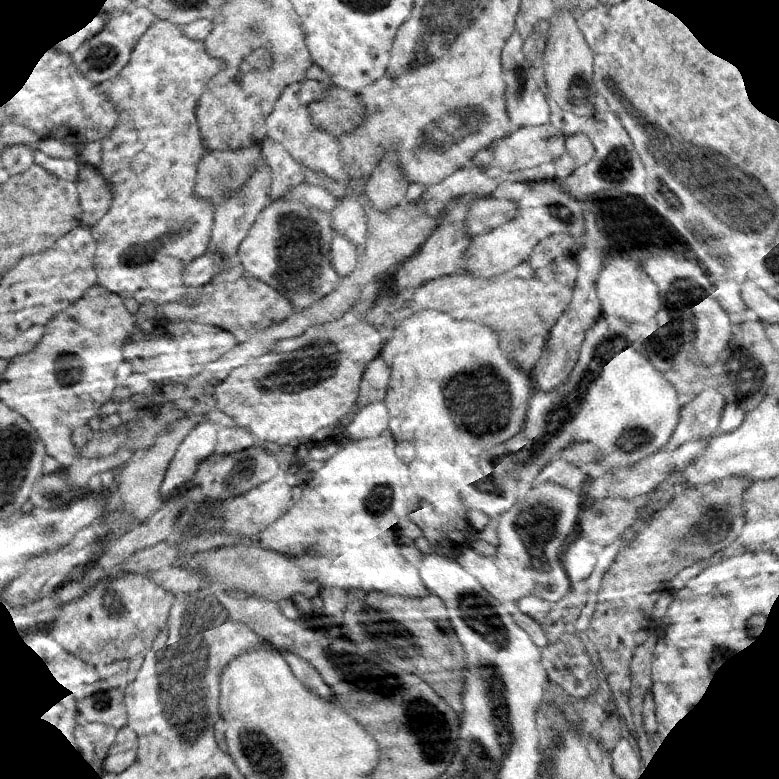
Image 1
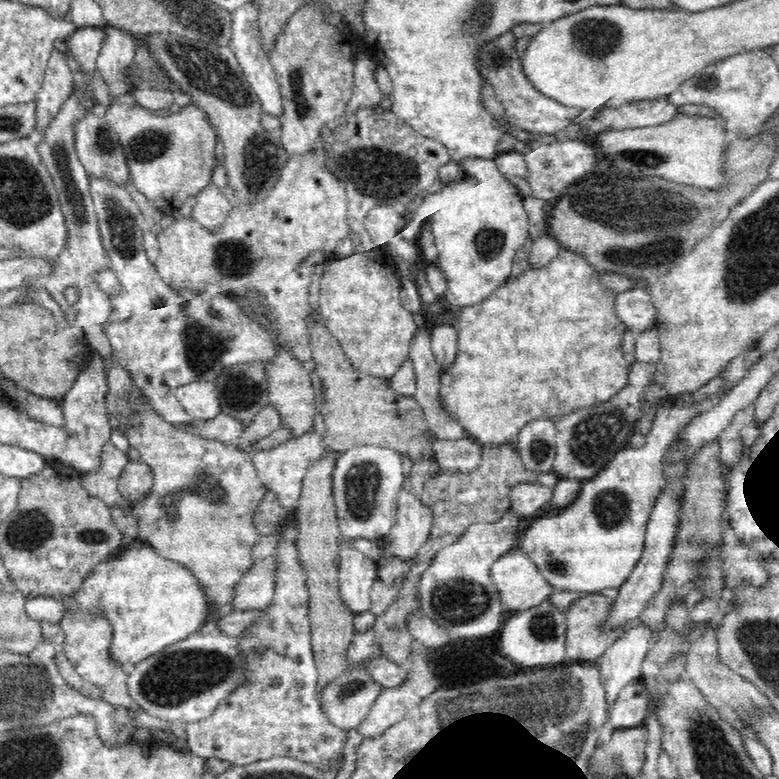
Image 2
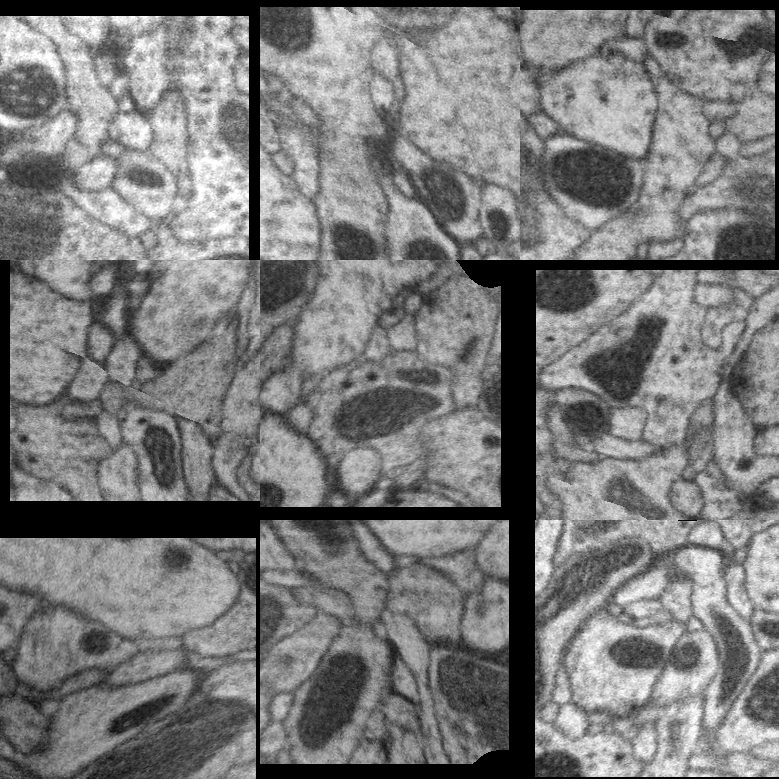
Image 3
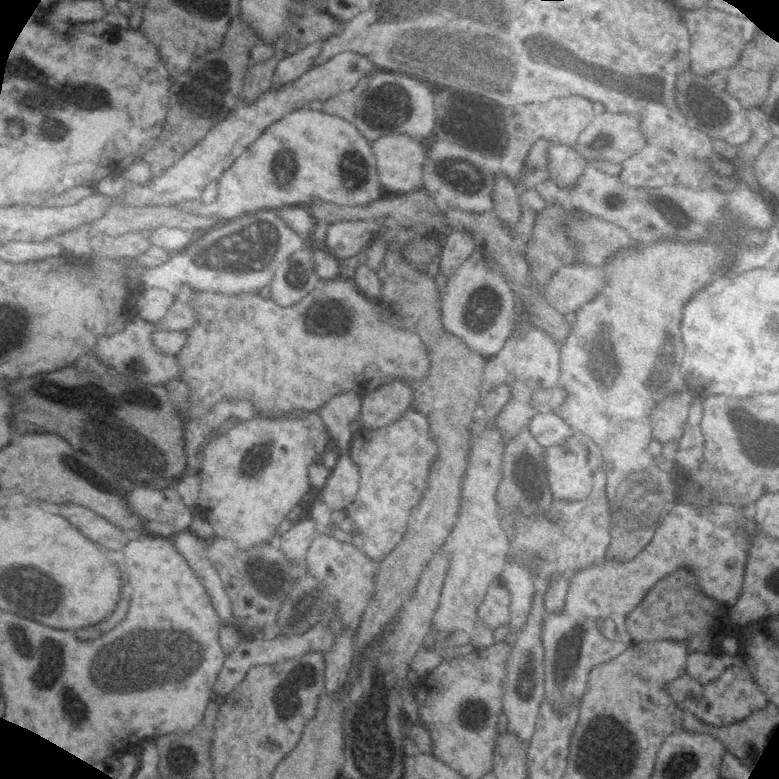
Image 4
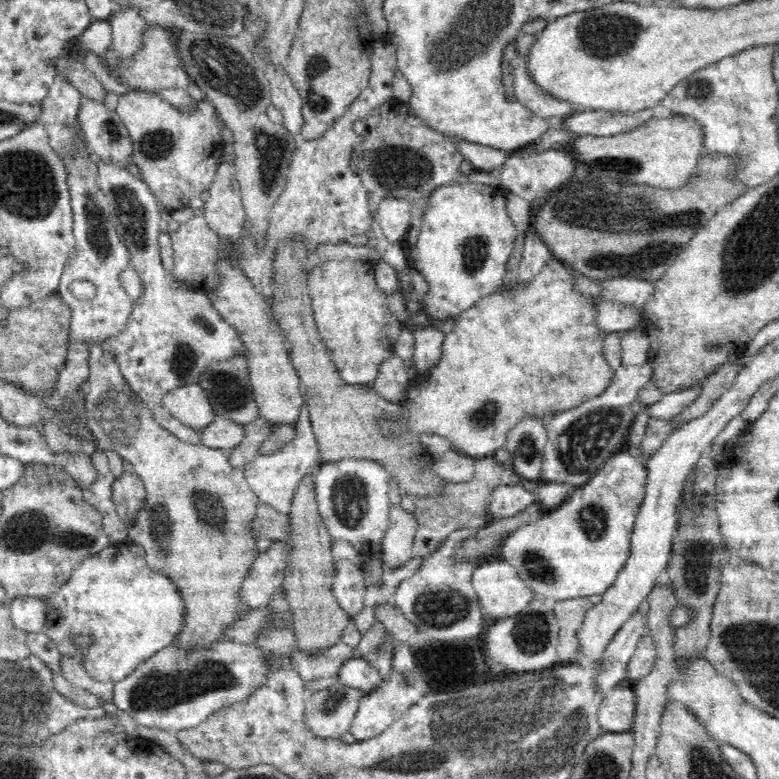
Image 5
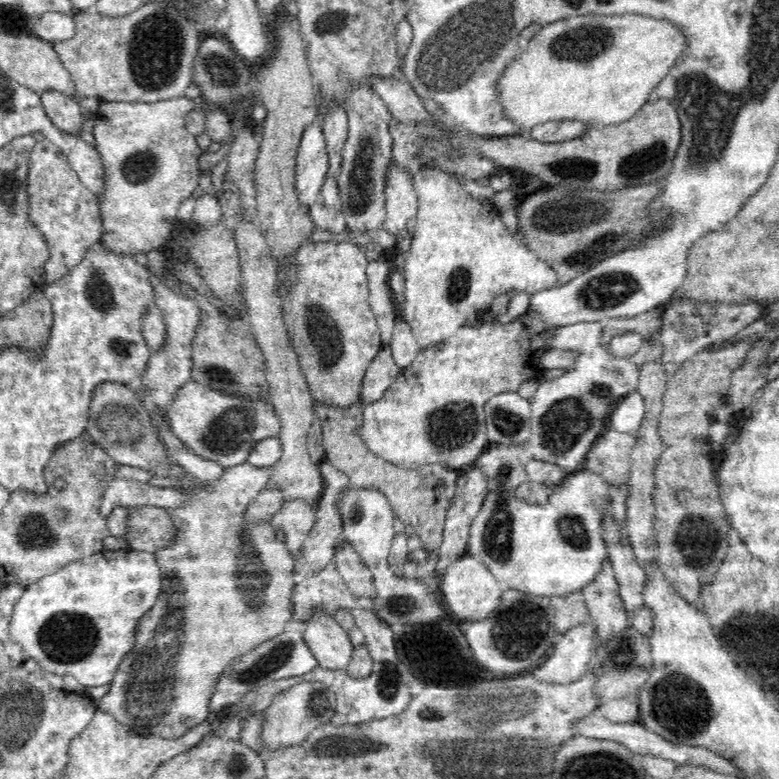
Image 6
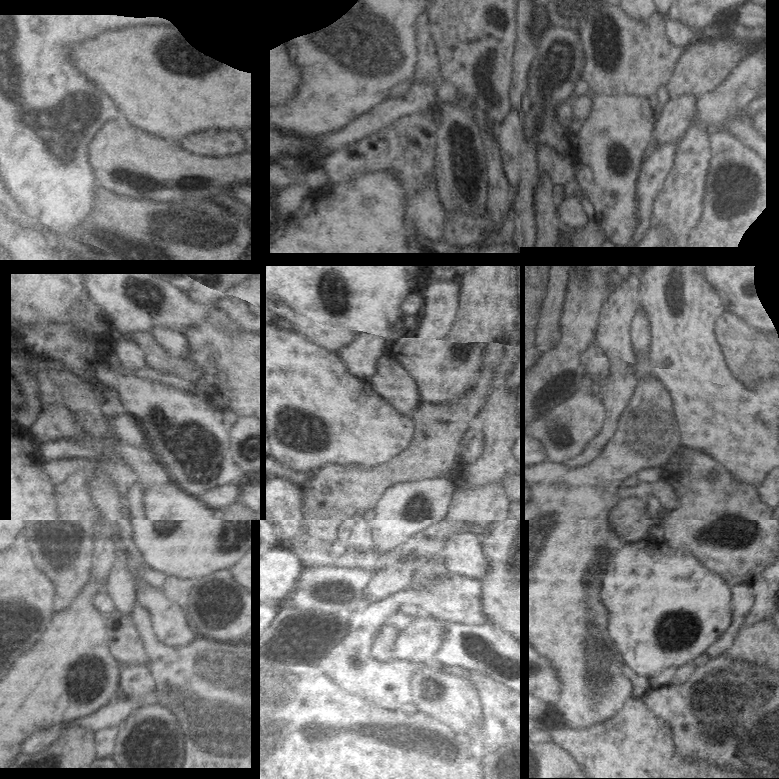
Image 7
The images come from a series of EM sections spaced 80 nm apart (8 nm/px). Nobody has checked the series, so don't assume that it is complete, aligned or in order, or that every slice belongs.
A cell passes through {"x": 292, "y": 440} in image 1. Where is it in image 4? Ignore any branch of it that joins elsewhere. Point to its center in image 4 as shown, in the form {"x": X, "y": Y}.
{"x": 394, "y": 462}

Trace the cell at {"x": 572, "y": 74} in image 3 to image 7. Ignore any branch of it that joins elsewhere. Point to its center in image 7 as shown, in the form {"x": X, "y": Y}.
{"x": 664, "y": 613}

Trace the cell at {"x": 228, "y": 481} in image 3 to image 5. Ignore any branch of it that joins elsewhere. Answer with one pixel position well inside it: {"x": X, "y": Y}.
{"x": 274, "y": 478}

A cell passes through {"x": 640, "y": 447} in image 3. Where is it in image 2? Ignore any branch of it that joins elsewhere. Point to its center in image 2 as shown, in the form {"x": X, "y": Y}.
{"x": 225, "y": 429}

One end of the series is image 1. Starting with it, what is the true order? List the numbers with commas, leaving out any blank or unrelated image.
1, 6, 7, 4, 5, 2, 3

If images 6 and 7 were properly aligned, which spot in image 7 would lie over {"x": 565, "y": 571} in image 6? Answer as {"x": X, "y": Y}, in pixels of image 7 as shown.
{"x": 177, "y": 558}

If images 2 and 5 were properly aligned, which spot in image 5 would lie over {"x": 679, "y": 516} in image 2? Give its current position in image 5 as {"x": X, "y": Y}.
{"x": 667, "y": 521}

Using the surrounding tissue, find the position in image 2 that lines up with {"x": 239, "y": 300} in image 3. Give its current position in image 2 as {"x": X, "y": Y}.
{"x": 321, "y": 325}

